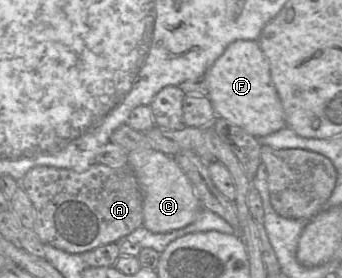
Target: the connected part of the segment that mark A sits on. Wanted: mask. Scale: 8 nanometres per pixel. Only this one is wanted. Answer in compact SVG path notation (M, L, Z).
M94 163L84 172L37 166L30 169L19 182L36 211L33 231L43 244L49 244L65 252L82 254L105 244L117 243L143 225L143 194L128 164L112 168Z

